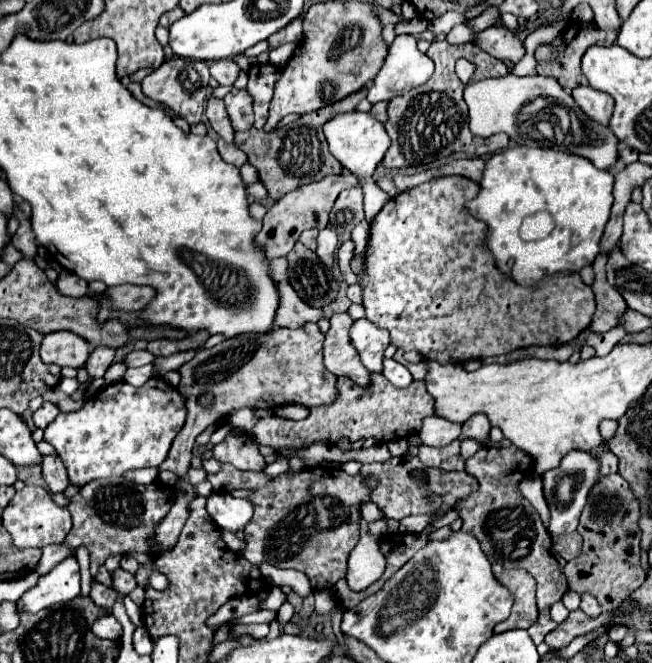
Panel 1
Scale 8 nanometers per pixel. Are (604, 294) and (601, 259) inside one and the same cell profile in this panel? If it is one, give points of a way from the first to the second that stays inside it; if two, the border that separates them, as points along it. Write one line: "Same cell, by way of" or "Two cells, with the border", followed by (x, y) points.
Same cell, by way of (601, 277)

